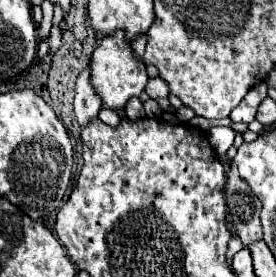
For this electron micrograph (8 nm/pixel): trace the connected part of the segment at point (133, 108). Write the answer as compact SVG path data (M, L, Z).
M131 98L131 100L125 104L125 114L127 114L127 118L133 118L133 120L145 116L145 110L143 110L141 100L139 100L139 98Z

